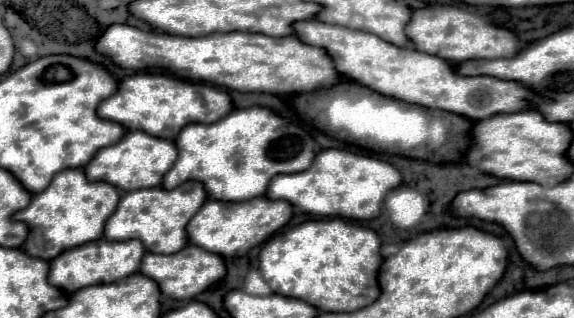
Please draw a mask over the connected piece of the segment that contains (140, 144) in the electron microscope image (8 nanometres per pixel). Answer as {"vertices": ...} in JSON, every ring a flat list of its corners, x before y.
{"vertices":[[142,130,126,132,126,136,108,148,102,148,90,164,84,168,88,180,104,180,114,184,122,192,132,192,134,188,156,188,162,184,164,174,172,168,174,156,178,156,178,148,174,148,172,140,150,136]]}

